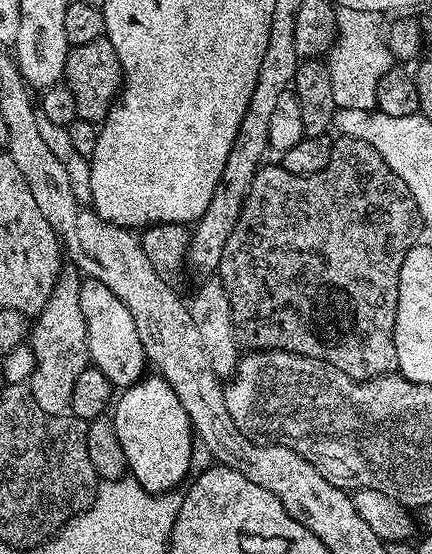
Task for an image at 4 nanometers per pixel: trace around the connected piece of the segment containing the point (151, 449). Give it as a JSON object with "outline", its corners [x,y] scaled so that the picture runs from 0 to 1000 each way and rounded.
{"outline":[[[363,675],[329,681],[278,711],[264,727],[266,744],[259,742],[257,753],[292,823],[296,854],[352,892],[407,886],[410,875],[440,861],[451,796],[440,755],[424,729],[382,684]]]}

